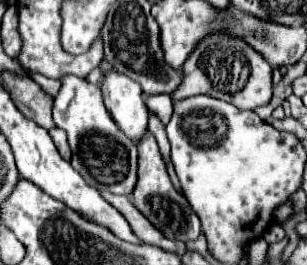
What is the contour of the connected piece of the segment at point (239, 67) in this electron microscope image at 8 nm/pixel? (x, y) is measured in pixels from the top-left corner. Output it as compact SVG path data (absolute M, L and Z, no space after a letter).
M218 32L208 34L194 46L190 58L186 58L182 66L182 86L170 94L172 100L182 100L196 94L210 94L212 98L234 104L240 110L254 110L270 102L272 96L272 68L266 64L266 58L258 54L242 38L234 38L232 34Z

